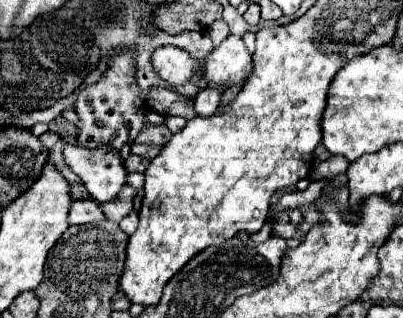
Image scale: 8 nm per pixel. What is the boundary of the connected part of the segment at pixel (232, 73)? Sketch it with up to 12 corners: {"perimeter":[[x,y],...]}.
{"perimeter":[[227,36],[203,62],[209,84],[243,84],[253,60]]}

